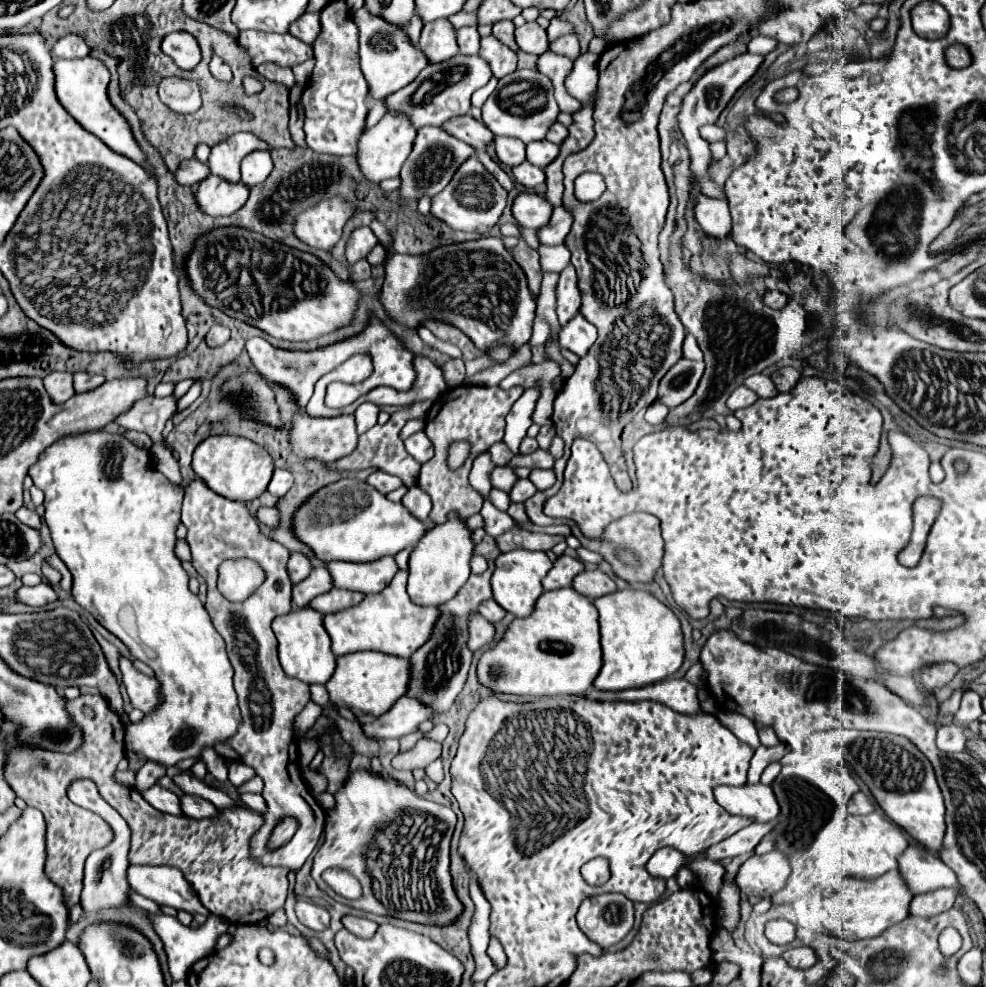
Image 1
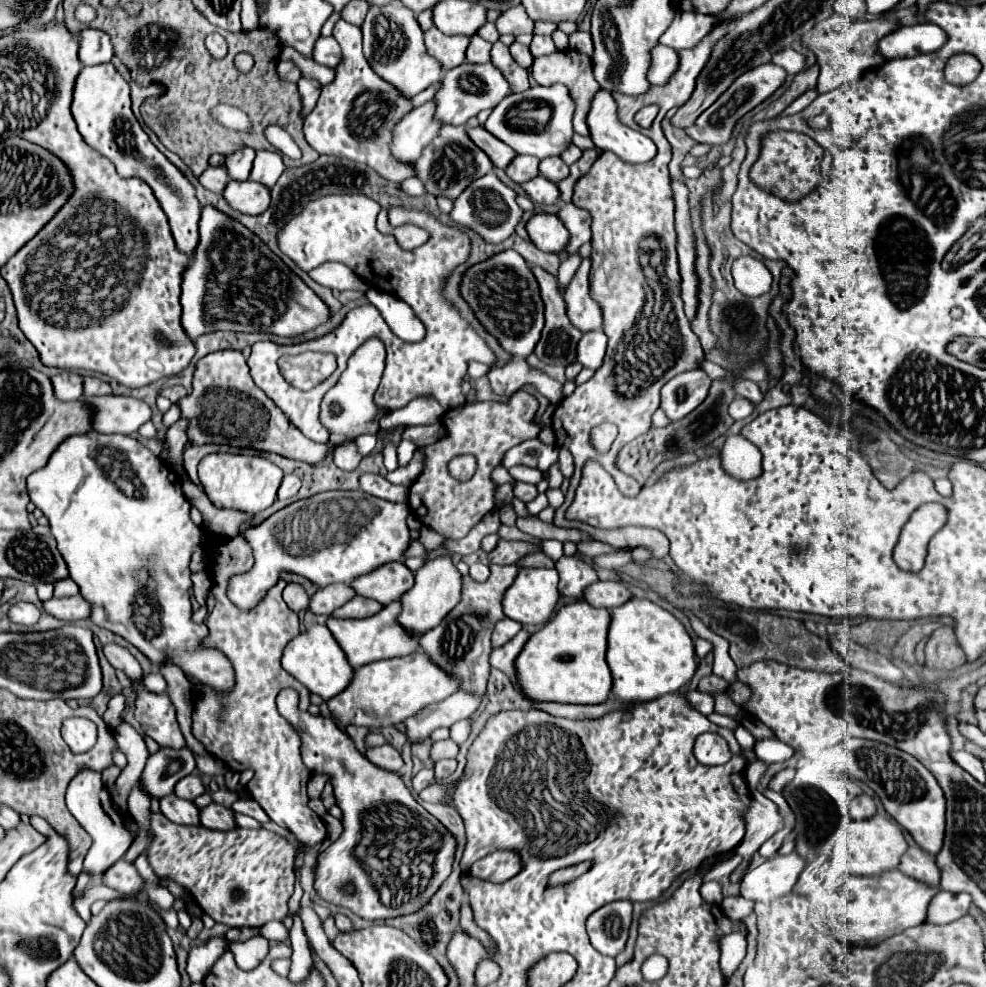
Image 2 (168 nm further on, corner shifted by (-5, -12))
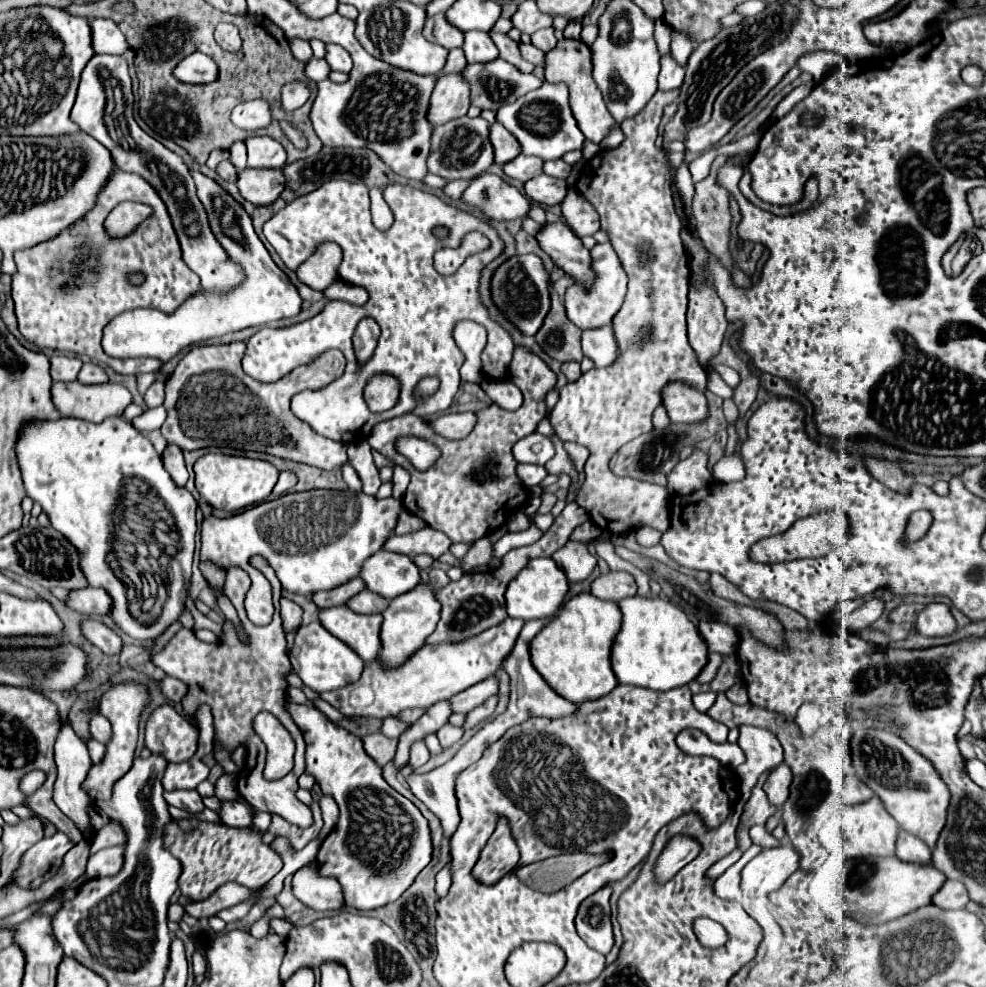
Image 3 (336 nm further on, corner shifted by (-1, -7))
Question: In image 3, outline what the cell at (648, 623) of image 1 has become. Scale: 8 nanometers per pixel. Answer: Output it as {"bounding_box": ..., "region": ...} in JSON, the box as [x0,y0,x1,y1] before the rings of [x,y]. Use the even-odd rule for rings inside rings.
{"bounding_box":[611,595,707,691],"region":[[[633,595],[619,603],[623,625],[615,639],[611,663],[619,683],[669,691],[691,683],[707,665],[707,643],[699,629],[671,601]]]}

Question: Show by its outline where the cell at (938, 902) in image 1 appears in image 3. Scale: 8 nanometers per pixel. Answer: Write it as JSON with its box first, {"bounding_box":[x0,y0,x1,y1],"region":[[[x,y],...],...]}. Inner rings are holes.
{"bounding_box":[933,881,969,909],"region":[[[947,881],[933,895],[933,905],[941,909],[963,909],[967,903],[969,903],[969,895],[961,881]]]}

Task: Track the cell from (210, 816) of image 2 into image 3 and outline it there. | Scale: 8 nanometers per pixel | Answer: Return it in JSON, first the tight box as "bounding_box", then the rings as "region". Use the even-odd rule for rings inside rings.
{"bounding_box":[219,801,253,827],"region":[[[225,801],[221,803],[219,817],[229,827],[253,827],[253,809],[243,801]]]}

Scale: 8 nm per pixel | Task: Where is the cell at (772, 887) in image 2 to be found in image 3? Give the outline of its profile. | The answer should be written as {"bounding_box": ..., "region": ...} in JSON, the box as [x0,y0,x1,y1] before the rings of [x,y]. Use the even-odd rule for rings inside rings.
{"bounding_box":[743,845,799,897],"region":[[[791,845],[763,849],[743,869],[743,893],[759,897],[781,889],[783,883],[799,869],[799,859],[799,853]]]}

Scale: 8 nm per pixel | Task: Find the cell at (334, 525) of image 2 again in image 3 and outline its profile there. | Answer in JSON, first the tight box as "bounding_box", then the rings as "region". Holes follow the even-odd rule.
{"bounding_box":[201,489,403,625],"region":[[[349,489],[289,493],[249,507],[239,515],[225,519],[207,517],[201,525],[201,561],[211,561],[221,569],[241,567],[247,571],[252,581],[245,597],[247,615],[255,625],[267,625],[273,617],[271,585],[259,570],[249,565],[251,555],[259,553],[269,561],[285,591],[315,595],[357,577],[365,559],[377,553],[391,535],[401,511],[403,503],[393,497],[375,499]]]}

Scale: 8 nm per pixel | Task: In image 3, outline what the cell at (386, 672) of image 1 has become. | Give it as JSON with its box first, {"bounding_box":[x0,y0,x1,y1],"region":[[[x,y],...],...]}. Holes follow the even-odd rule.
{"bounding_box":[319,617,521,717],"region":[[[507,617],[497,627],[491,627],[477,637],[469,637],[461,643],[439,643],[439,645],[423,645],[415,655],[411,655],[405,665],[399,669],[383,669],[379,661],[371,661],[365,665],[365,671],[357,683],[349,684],[337,691],[321,693],[319,697],[331,703],[346,717],[391,717],[399,715],[405,709],[427,709],[443,699],[449,699],[479,681],[493,677],[505,657],[511,653],[521,629],[521,619]]]}

